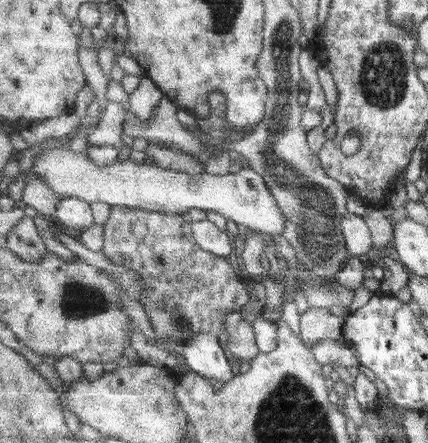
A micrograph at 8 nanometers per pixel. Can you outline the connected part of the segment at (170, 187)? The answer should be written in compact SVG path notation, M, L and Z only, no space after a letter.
M72 147L53 148L45 150L37 155L34 164L30 168L28 175L37 174L45 180L45 184L49 184L61 199L76 197L93 204L98 201L109 203L113 206L137 207L148 209L149 211L159 211L163 213L187 213L189 208L201 209L205 211L215 211L225 218L233 220L241 229L250 228L257 231L265 232L271 236L281 235L286 228L287 218L281 211L278 201L267 188L265 179L256 173L248 165L245 165L237 173L229 173L227 175L209 175L205 173L197 173L195 176L181 171L174 171L159 168L157 165L149 165L147 163L135 163L131 159L125 161L117 161L113 165L97 165L86 151L76 151Z

